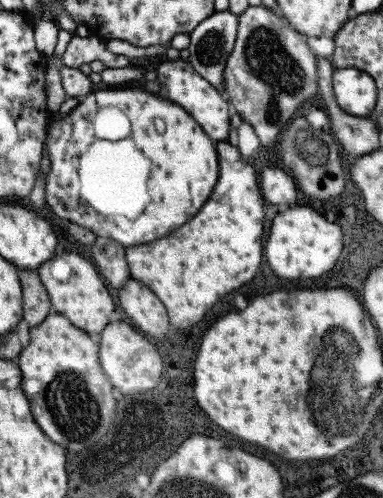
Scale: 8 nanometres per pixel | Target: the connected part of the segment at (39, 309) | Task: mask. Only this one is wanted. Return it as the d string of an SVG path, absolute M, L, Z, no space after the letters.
M18 271L21 286L21 310L23 320L29 326L40 324L52 312L51 303L41 285L37 271Z

